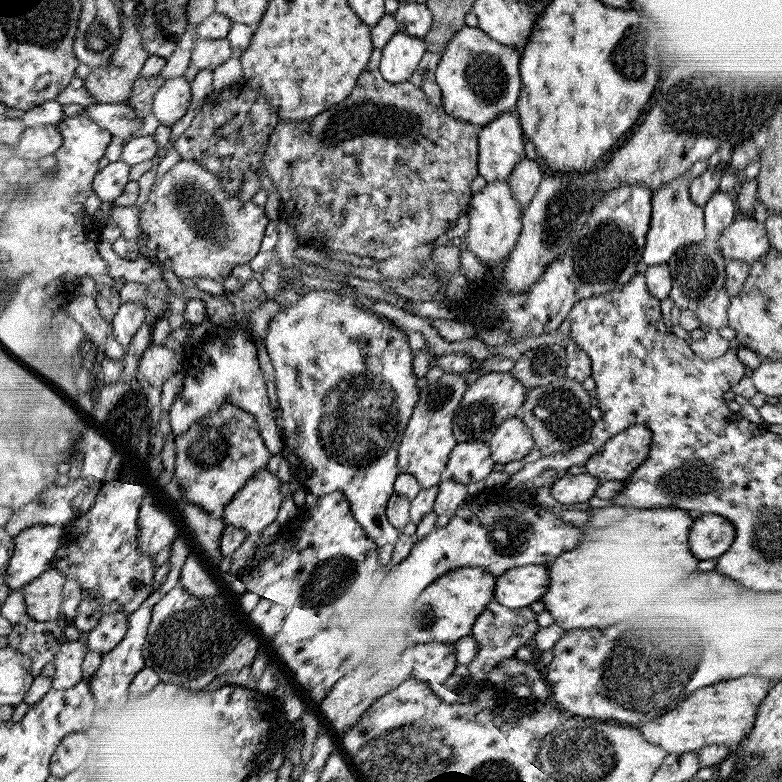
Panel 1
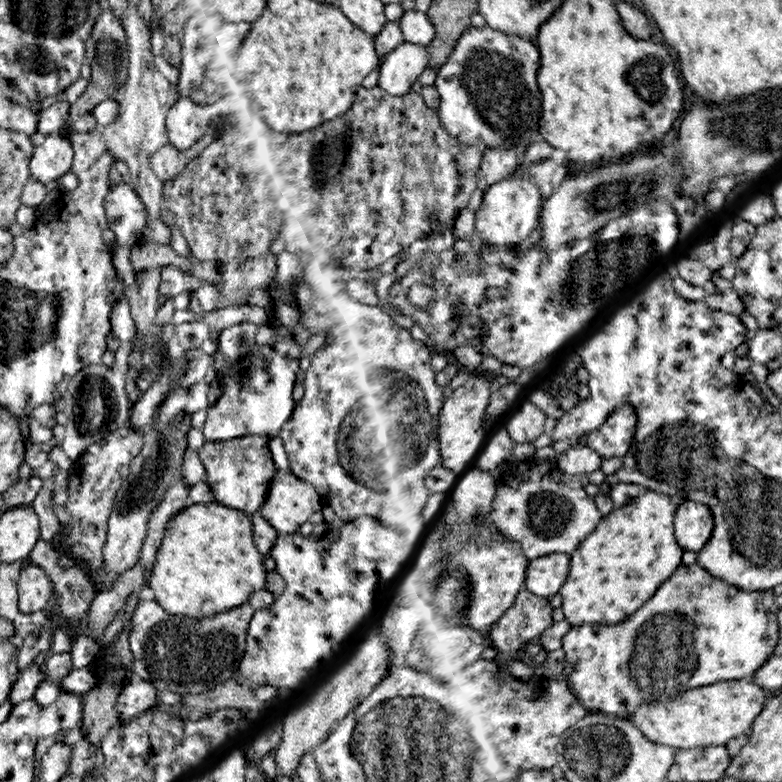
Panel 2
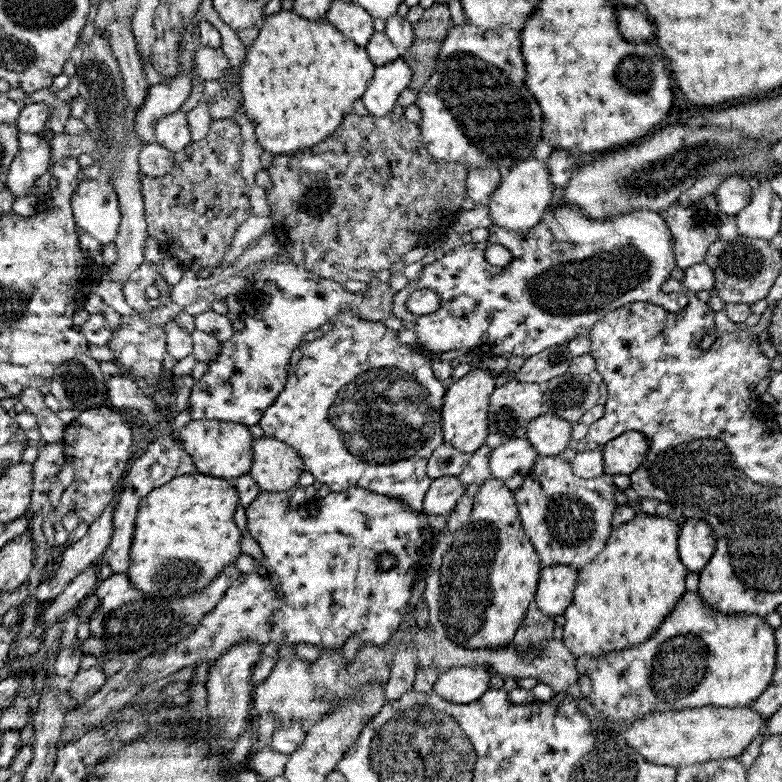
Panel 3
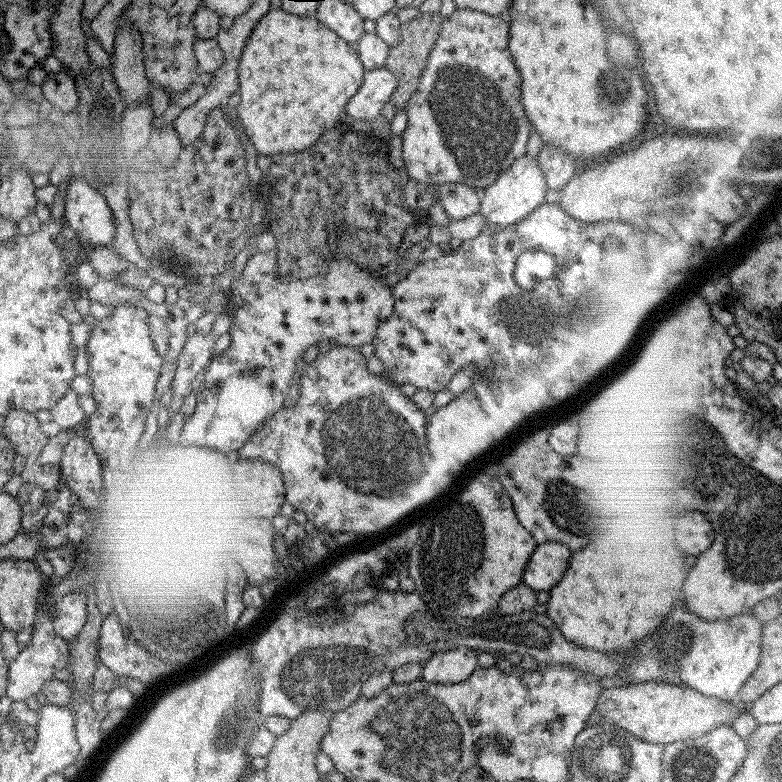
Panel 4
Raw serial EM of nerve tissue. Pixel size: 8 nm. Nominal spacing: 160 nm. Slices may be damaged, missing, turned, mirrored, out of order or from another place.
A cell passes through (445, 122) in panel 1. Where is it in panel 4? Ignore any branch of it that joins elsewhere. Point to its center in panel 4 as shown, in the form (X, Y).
(342, 200)

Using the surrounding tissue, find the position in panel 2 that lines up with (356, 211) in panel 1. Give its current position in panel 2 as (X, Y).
(371, 218)

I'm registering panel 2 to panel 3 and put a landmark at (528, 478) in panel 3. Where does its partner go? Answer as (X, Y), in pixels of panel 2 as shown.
(507, 471)

